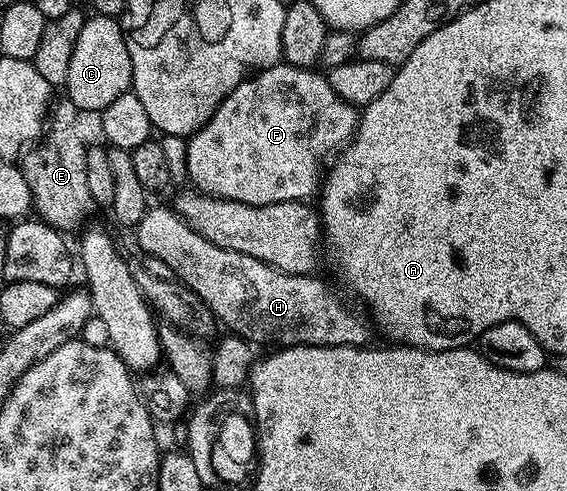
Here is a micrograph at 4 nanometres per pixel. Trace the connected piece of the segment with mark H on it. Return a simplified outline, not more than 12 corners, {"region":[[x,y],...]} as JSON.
{"region":[[170,206],[133,234],[230,334],[361,347],[368,316],[311,275],[205,241]]}

